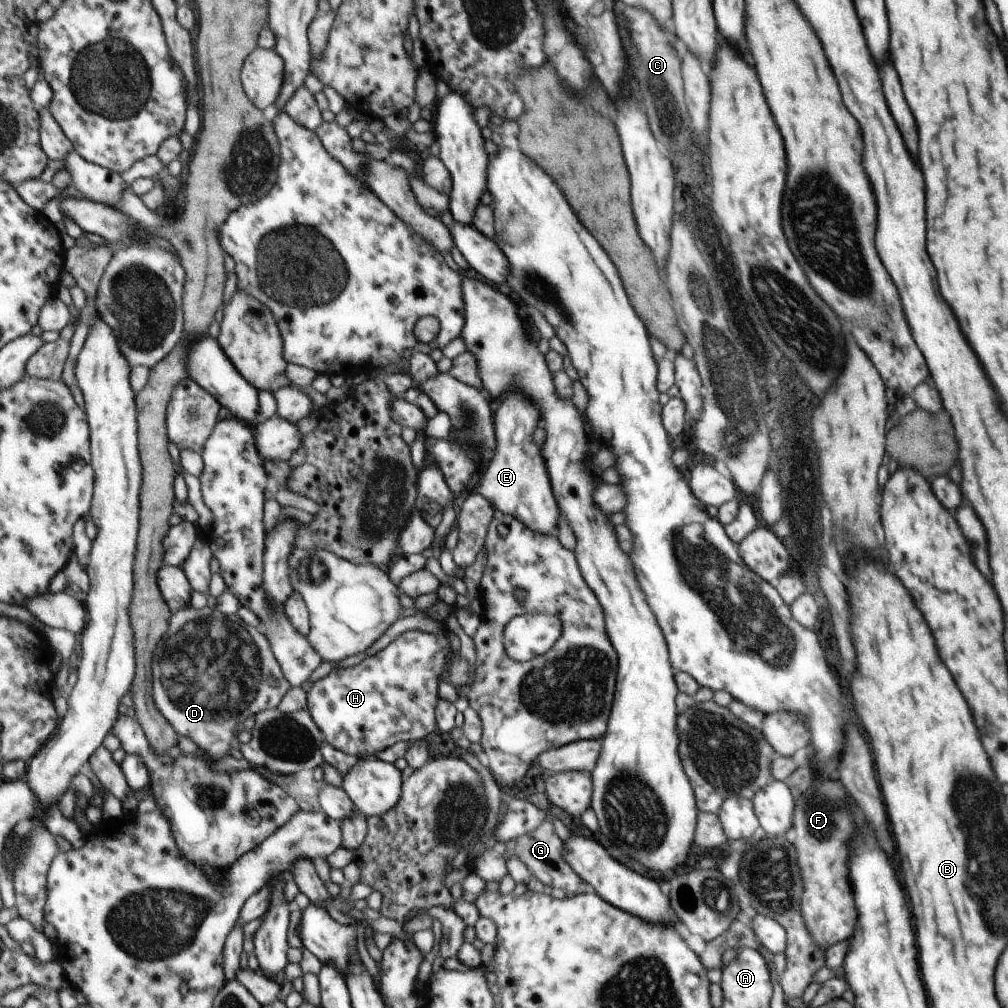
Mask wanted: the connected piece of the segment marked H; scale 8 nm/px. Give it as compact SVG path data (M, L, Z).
M443 628L442 631L433 633L426 633L418 629L403 631L392 642L387 644L382 650L377 651L371 657L365 657L358 664L350 667L339 667L331 670L331 672L312 683L311 689L308 694L308 709L311 712L312 717L315 719L317 726L323 731L326 742L331 744L335 749L341 750L345 754L350 754L356 757L362 756L375 756L376 753L383 751L387 747L393 746L399 741L419 741L422 740L433 732L433 729L437 726L435 721L435 710L437 702L437 686L439 686L439 674L443 672L443 666L445 666L445 658L449 656L449 642L447 642L447 630Z

